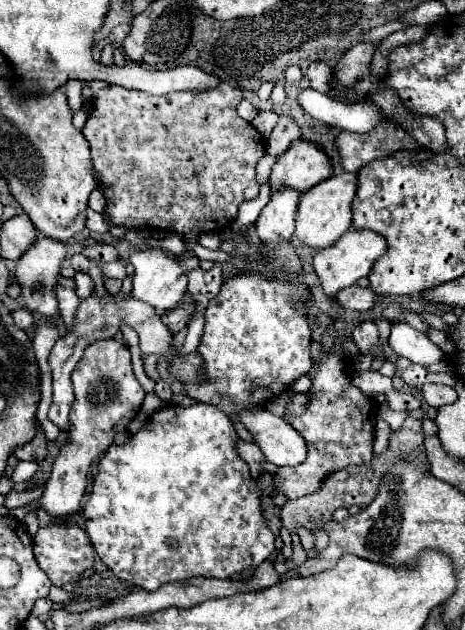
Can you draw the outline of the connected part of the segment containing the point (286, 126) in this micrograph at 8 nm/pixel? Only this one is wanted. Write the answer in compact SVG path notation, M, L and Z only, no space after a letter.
M281 115L271 137L267 139L267 153L279 157L281 153L285 153L293 141L297 141L301 137L301 129L297 125L297 121L293 121L293 117Z

